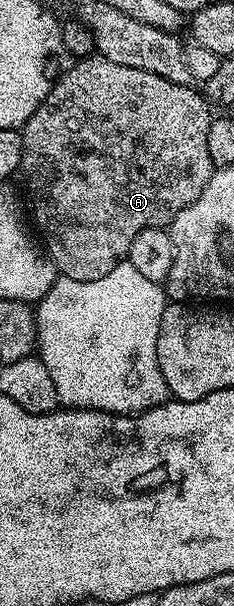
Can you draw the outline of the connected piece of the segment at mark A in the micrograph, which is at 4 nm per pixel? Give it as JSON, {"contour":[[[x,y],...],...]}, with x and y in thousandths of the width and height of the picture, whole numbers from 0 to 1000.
{"contour":[[[432,89],[355,92],[295,112],[299,107],[235,130],[222,149],[197,157],[188,168],[171,168],[171,175],[145,183],[137,195],[120,195],[120,201],[94,206],[85,213],[94,221],[94,276],[85,284],[90,289],[111,289],[111,310],[128,315],[128,337],[145,342],[145,363],[162,368],[167,380],[179,381],[171,396],[188,404],[197,421],[231,434],[235,444],[265,455],[286,455],[312,462],[393,465],[410,459],[444,459],[496,437],[526,434],[543,427],[556,408],[564,406],[564,393],[581,393],[581,386],[598,386],[598,380],[615,380],[620,376],[709,376],[714,373],[739,371],[752,353],[769,353],[769,347],[786,347],[786,340],[821,340],[821,333],[838,333],[838,327],[855,327],[872,307],[889,307],[897,290],[923,281],[906,261],[889,261],[889,208],[906,196],[906,178],[876,157],[850,147],[846,152],[829,147],[842,144],[816,142],[812,139],[718,135],[718,129],[684,129],[684,122],[650,122],[632,116],[581,116],[564,109],[513,109],[513,102],[479,102],[457,92]]]}

